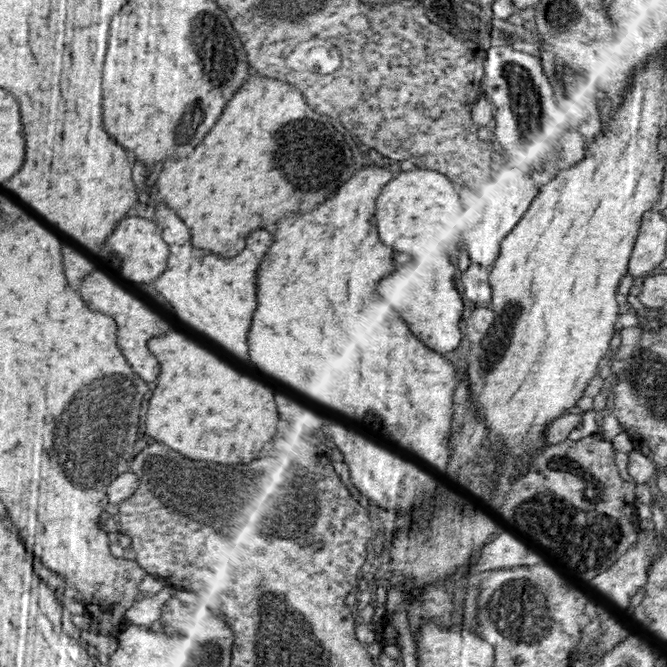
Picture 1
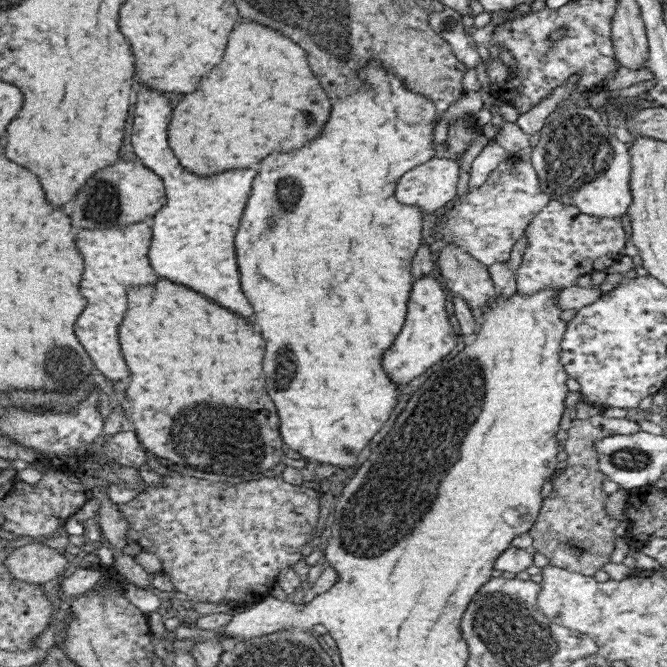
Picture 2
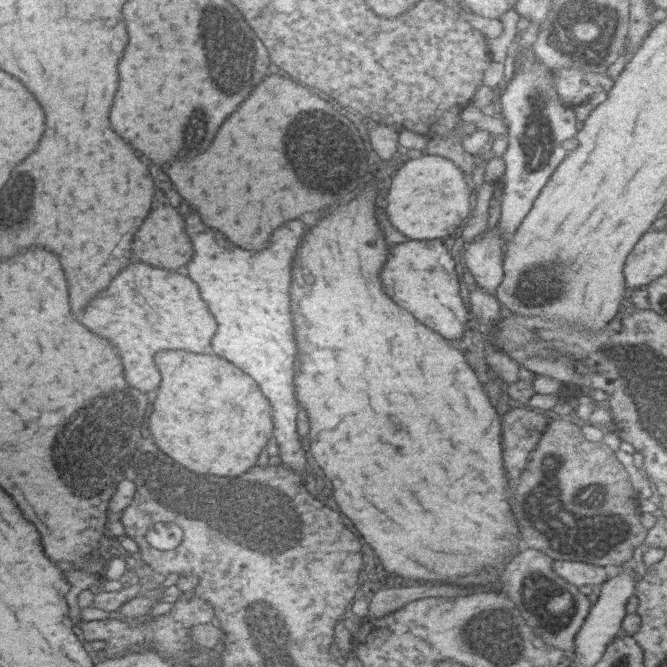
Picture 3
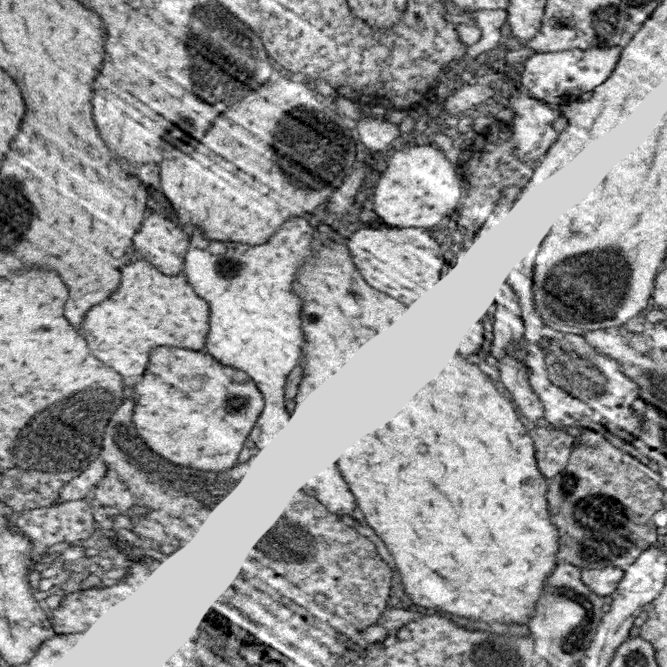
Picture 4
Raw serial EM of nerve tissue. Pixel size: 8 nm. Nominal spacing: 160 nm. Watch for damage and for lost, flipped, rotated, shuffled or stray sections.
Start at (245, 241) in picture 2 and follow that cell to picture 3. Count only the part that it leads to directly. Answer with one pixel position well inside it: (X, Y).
(398, 421)

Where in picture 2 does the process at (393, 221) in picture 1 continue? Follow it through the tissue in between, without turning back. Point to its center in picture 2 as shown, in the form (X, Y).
(433, 185)

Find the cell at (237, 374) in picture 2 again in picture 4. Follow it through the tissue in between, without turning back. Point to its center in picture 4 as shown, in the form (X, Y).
(196, 412)

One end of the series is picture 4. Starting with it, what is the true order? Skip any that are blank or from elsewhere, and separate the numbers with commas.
4, 3, 1, 2

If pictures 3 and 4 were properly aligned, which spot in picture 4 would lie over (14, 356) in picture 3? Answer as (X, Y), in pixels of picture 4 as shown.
(0, 343)

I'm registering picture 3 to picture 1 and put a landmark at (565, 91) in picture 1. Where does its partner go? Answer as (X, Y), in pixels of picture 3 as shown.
(571, 77)

